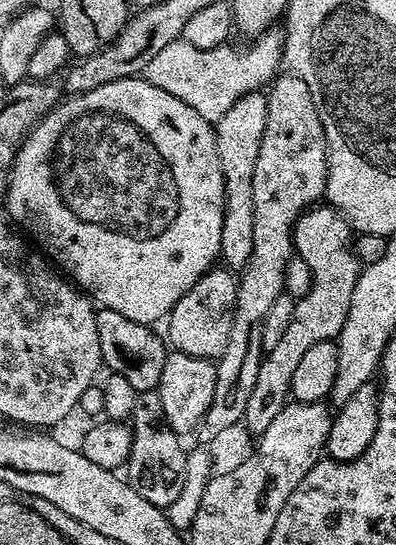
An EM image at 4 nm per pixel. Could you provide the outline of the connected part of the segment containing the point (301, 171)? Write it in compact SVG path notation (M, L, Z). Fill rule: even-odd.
M280 73L270 84L266 96L269 117L265 117L265 137L261 137L261 153L257 153L257 169L253 173L253 253L237 279L239 288L229 345L225 345L225 353L217 360L217 389L213 389L213 401L199 422L197 438L203 445L209 445L226 428L243 423L245 405L249 405L249 393L253 393L257 369L265 354L261 341L261 335L265 333L265 313L269 313L273 301L285 291L285 269L295 249L295 222L307 208L316 206L327 194L327 138L309 86L301 77Z

